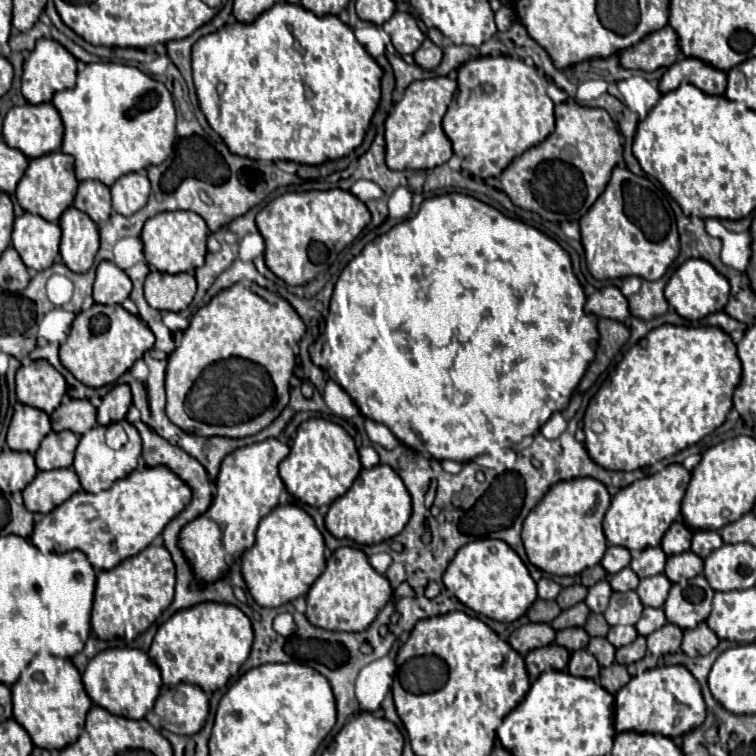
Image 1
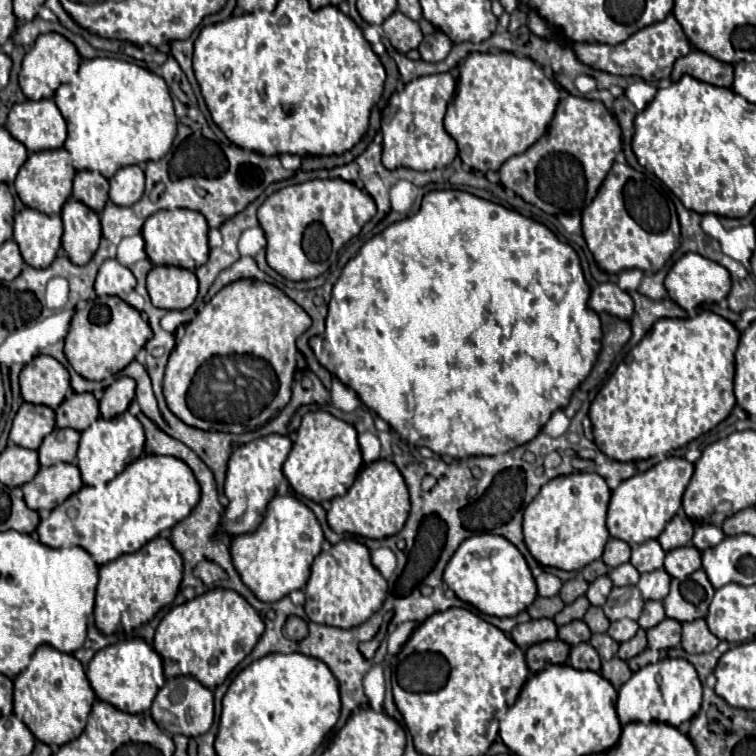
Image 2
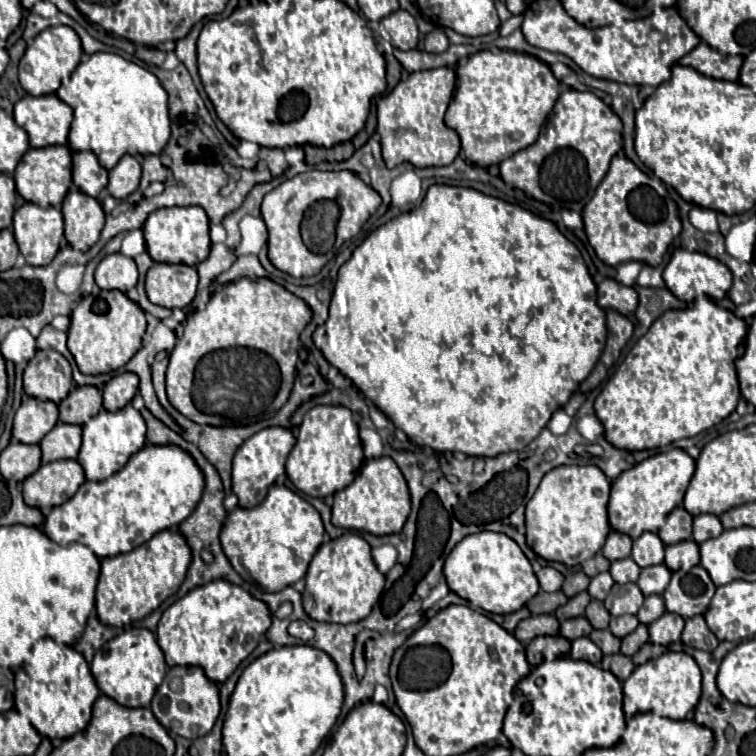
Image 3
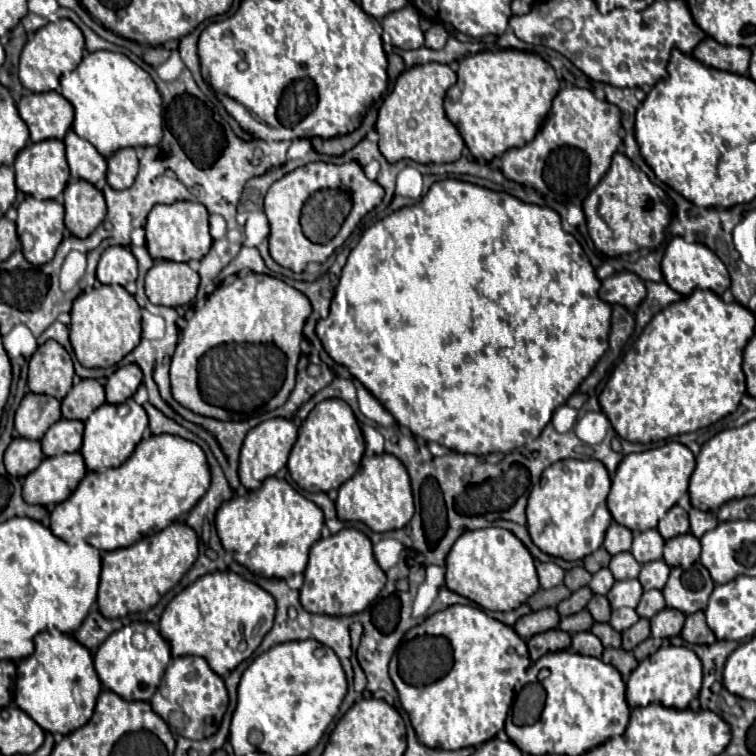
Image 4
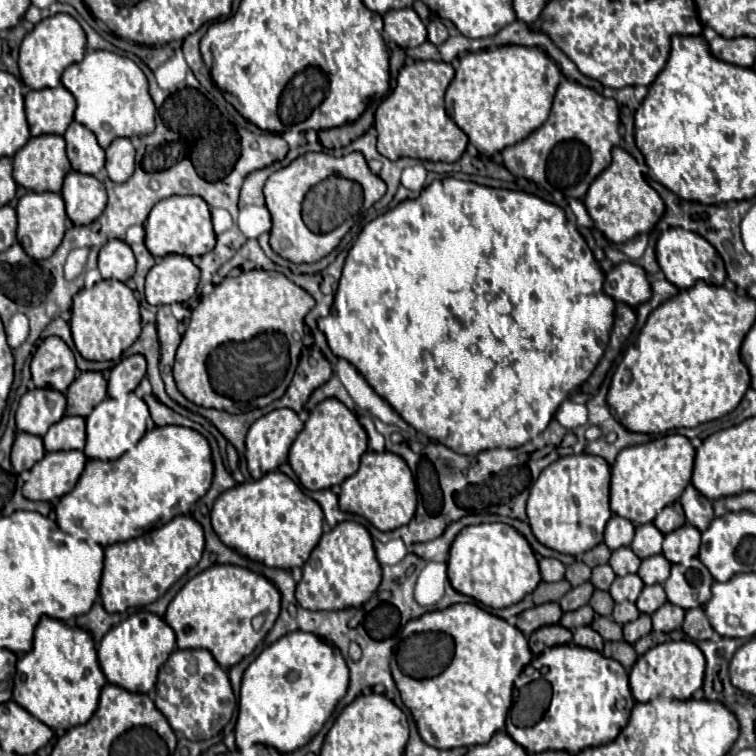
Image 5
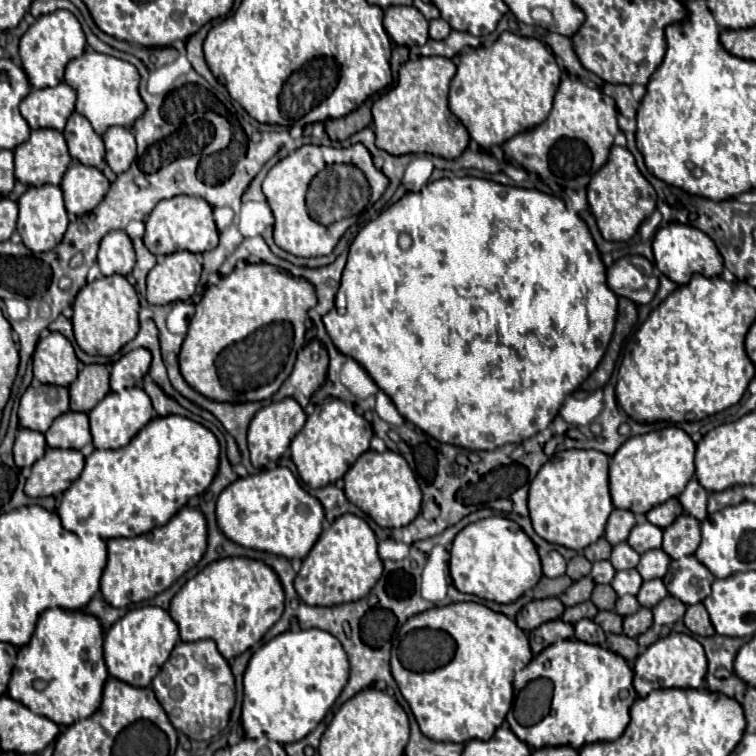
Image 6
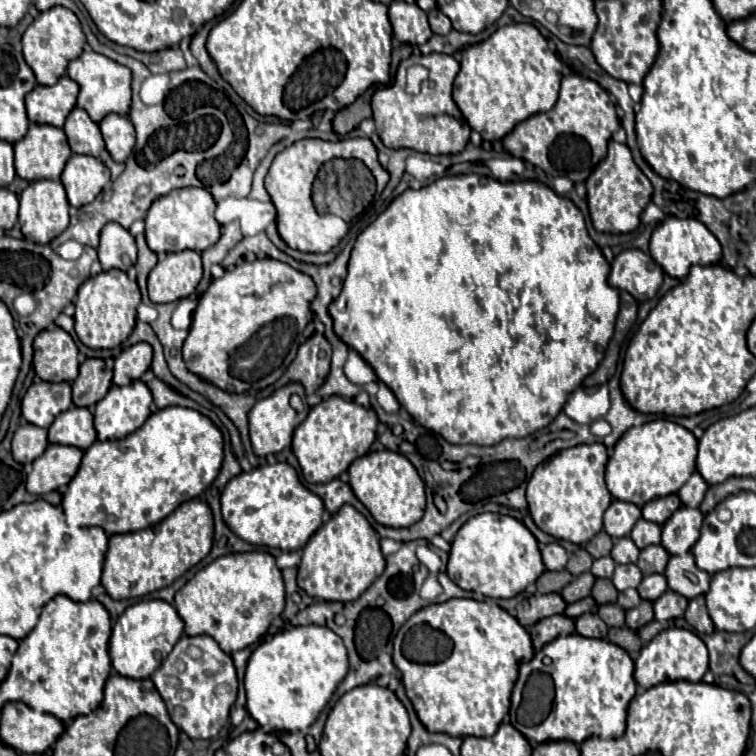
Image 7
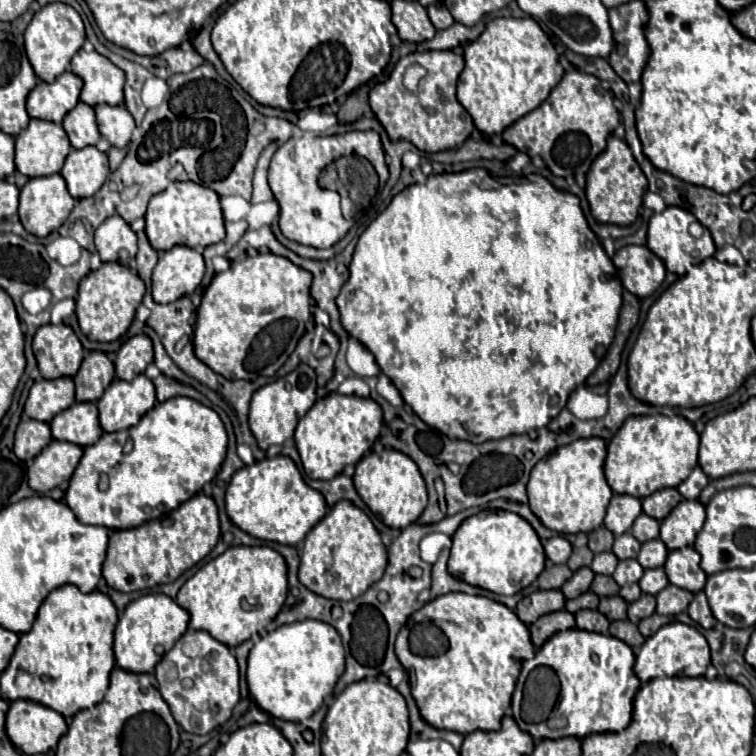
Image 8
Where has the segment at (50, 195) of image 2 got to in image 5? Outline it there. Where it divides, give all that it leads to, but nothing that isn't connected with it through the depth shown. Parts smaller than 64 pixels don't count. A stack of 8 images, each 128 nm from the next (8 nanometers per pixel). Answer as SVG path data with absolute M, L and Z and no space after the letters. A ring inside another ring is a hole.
M58 134L30 138L28 144L14 154L12 162L14 162L14 180L32 192L60 192L64 176L70 172L70 164L66 158L66 142Z

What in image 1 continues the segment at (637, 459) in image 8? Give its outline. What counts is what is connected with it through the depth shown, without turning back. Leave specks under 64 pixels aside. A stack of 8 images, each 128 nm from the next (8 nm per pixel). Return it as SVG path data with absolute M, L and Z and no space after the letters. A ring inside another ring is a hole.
M672 464L662 472L646 476L626 488L622 488L614 498L604 516L604 536L614 546L624 546L628 550L644 550L646 546L658 546L664 532L680 516L680 502L684 498L686 486L690 482L690 472Z

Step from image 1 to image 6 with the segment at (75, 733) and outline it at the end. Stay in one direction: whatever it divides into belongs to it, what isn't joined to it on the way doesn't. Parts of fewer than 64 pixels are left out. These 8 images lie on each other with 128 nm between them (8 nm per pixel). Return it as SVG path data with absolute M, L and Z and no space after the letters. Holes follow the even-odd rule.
M62 608L46 610L38 618L30 644L18 648L8 696L58 726L70 726L76 720L88 718L100 706L102 686L108 678L102 658L102 640L98 618Z

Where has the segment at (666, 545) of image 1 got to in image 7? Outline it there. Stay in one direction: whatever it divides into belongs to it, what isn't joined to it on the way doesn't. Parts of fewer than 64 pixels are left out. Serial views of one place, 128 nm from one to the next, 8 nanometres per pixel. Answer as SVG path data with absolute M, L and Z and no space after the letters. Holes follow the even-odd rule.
M676 494L664 496L664 498L656 498L650 500L644 508L642 508L642 518L648 522L656 522L656 524L664 524L678 508L680 508L680 498Z

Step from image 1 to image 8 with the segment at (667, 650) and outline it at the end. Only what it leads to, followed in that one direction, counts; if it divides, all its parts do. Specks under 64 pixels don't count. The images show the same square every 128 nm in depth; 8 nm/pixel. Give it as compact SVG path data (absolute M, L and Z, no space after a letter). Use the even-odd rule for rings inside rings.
M666 586L660 594L656 594L656 612L664 614L664 616L676 616L680 612L684 612L692 600L692 592L676 588L676 586Z

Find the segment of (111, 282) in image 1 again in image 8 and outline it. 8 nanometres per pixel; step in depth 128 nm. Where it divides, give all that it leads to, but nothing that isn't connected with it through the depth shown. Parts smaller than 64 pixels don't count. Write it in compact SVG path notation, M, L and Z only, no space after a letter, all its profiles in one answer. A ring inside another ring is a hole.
M110 216L96 230L96 250L102 262L128 264L138 250L136 234L120 216Z

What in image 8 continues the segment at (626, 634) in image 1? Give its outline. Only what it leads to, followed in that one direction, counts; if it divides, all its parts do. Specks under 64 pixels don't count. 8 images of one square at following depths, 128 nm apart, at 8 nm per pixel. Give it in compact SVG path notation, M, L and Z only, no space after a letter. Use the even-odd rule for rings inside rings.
M628 584L628 586L622 586L620 588L620 596L626 600L626 602L634 602L642 596L642 590L638 584Z

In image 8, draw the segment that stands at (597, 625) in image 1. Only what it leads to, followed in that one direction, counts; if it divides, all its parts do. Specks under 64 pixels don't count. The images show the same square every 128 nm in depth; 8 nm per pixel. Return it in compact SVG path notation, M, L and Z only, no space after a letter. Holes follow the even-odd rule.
M598 574L594 578L594 582L592 582L592 592L596 592L600 598L604 598L604 596L618 596L618 590L620 590L620 586L614 582L612 576Z

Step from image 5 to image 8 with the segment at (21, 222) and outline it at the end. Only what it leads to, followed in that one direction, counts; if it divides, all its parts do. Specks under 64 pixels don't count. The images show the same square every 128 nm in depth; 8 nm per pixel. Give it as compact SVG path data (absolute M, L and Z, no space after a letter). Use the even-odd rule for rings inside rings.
M60 174L32 178L20 190L18 216L26 232L44 238L54 232L72 212L74 198Z

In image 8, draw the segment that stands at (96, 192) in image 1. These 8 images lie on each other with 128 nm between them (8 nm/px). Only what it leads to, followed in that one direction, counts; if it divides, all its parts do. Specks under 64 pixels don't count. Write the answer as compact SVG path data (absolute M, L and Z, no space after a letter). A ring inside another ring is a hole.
M78 102L76 108L72 108L66 114L62 126L64 126L64 130L66 130L68 138L70 138L72 148L96 146L98 140L100 140L100 132L98 132L98 126L96 126L94 110L84 102Z

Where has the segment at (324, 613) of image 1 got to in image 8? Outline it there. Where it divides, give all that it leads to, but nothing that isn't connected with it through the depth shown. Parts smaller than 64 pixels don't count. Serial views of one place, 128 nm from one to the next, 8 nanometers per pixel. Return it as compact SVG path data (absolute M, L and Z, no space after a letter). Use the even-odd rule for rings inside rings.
M340 500L330 512L308 532L300 558L298 580L318 596L330 600L354 600L364 594L388 564L386 548L372 520L350 500Z

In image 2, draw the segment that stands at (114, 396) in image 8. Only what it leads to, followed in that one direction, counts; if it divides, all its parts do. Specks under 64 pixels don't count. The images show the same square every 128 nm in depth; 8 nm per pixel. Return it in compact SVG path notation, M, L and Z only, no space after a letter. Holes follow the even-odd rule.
M124 412L112 420L98 418L90 428L82 432L78 448L78 470L86 486L106 484L116 478L132 460L140 458L144 452L144 428L136 416Z

